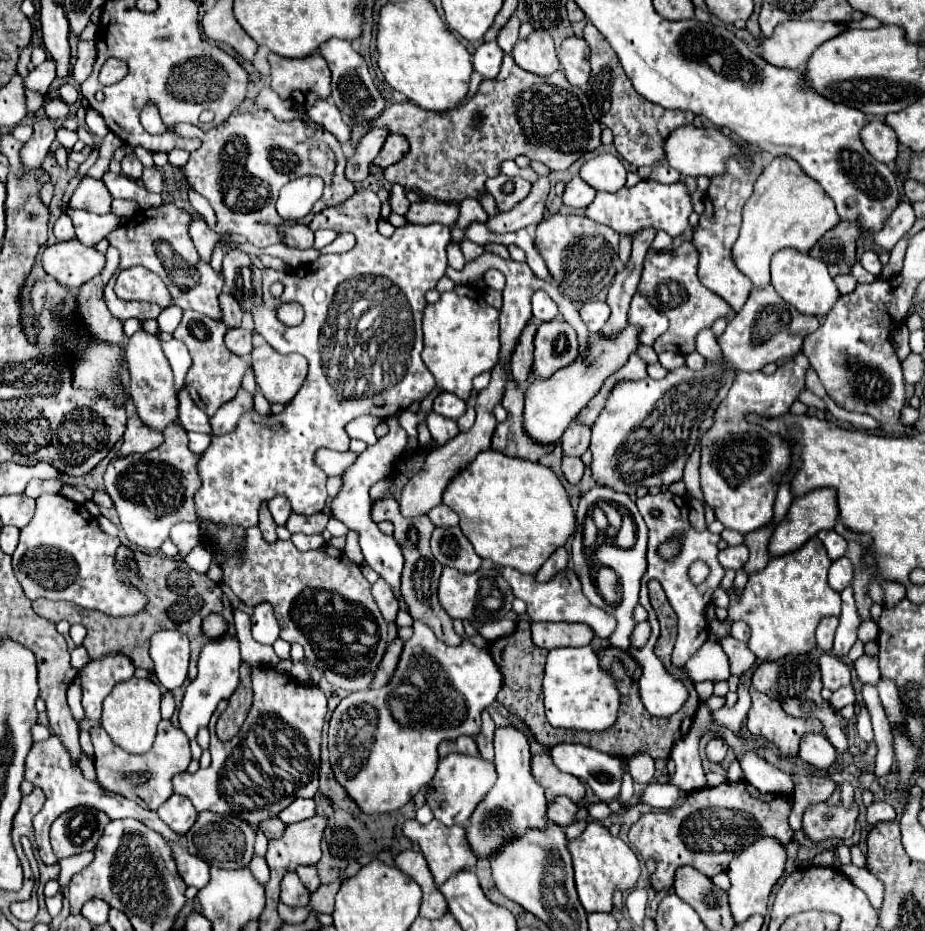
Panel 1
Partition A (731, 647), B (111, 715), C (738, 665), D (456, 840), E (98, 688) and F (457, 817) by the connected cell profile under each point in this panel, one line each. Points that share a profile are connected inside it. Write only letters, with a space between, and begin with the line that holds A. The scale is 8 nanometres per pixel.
A C
B
D
E
F

